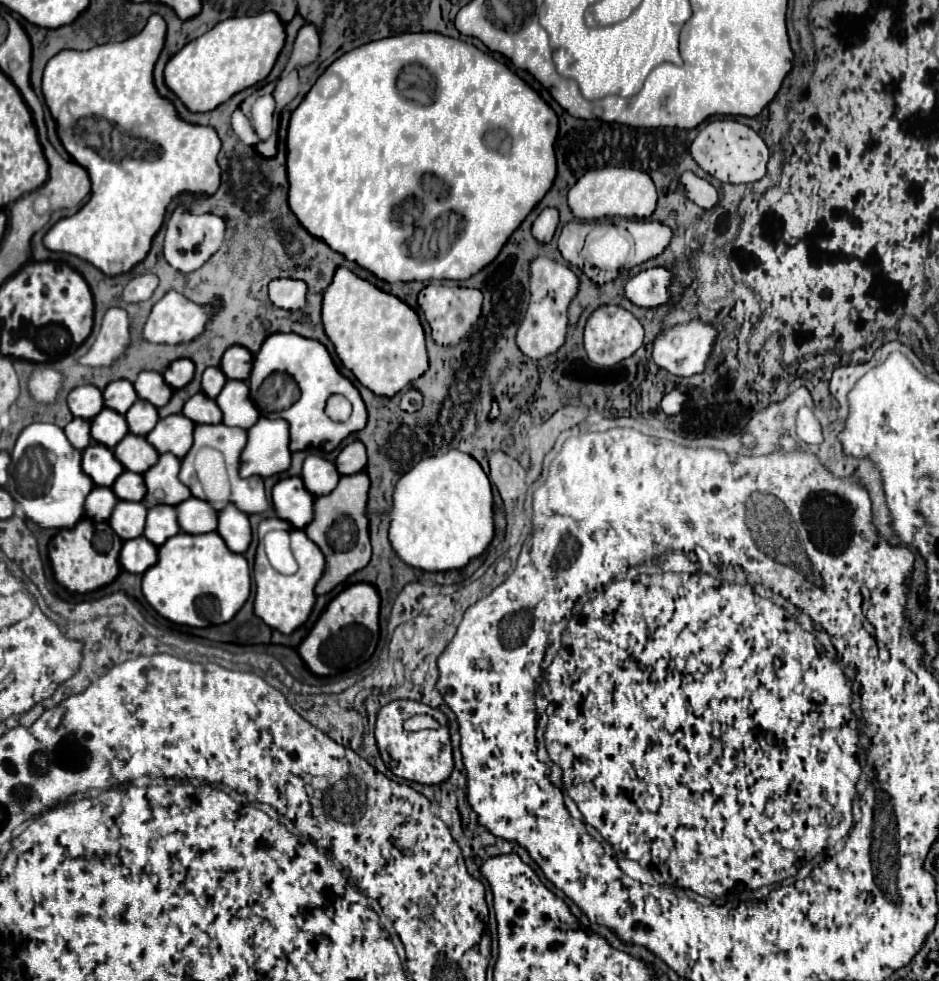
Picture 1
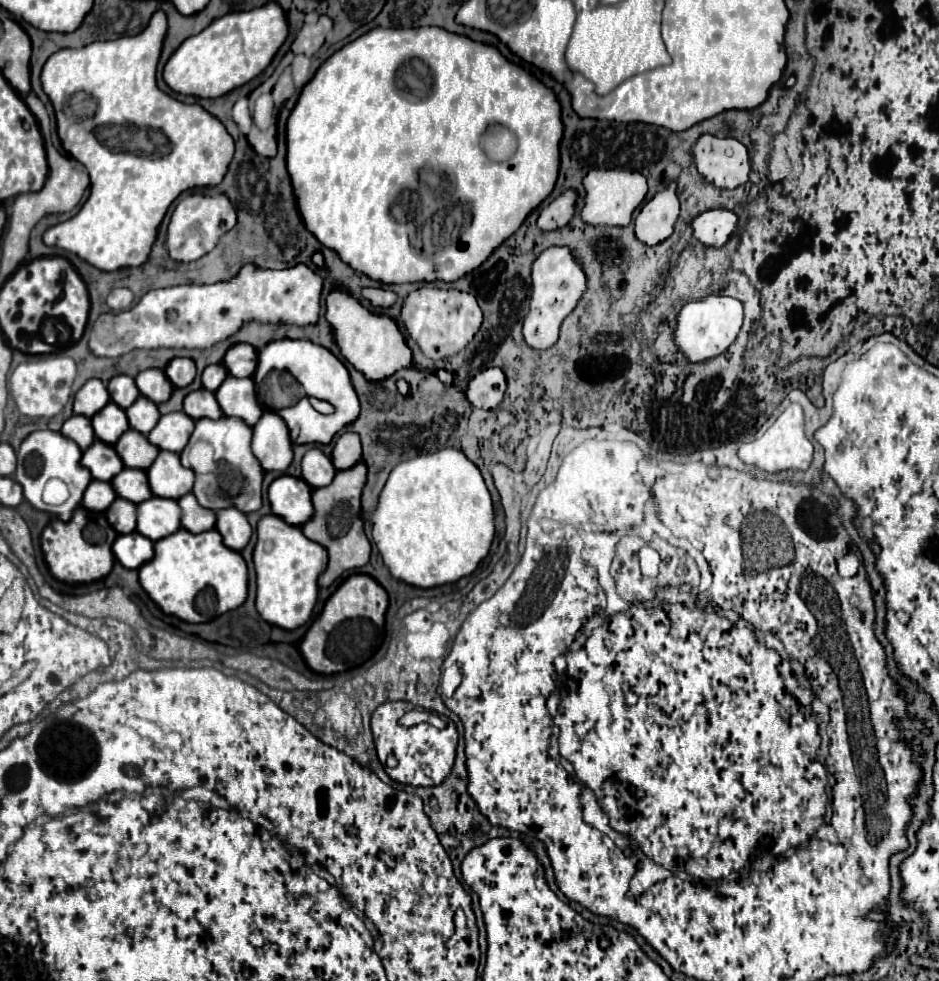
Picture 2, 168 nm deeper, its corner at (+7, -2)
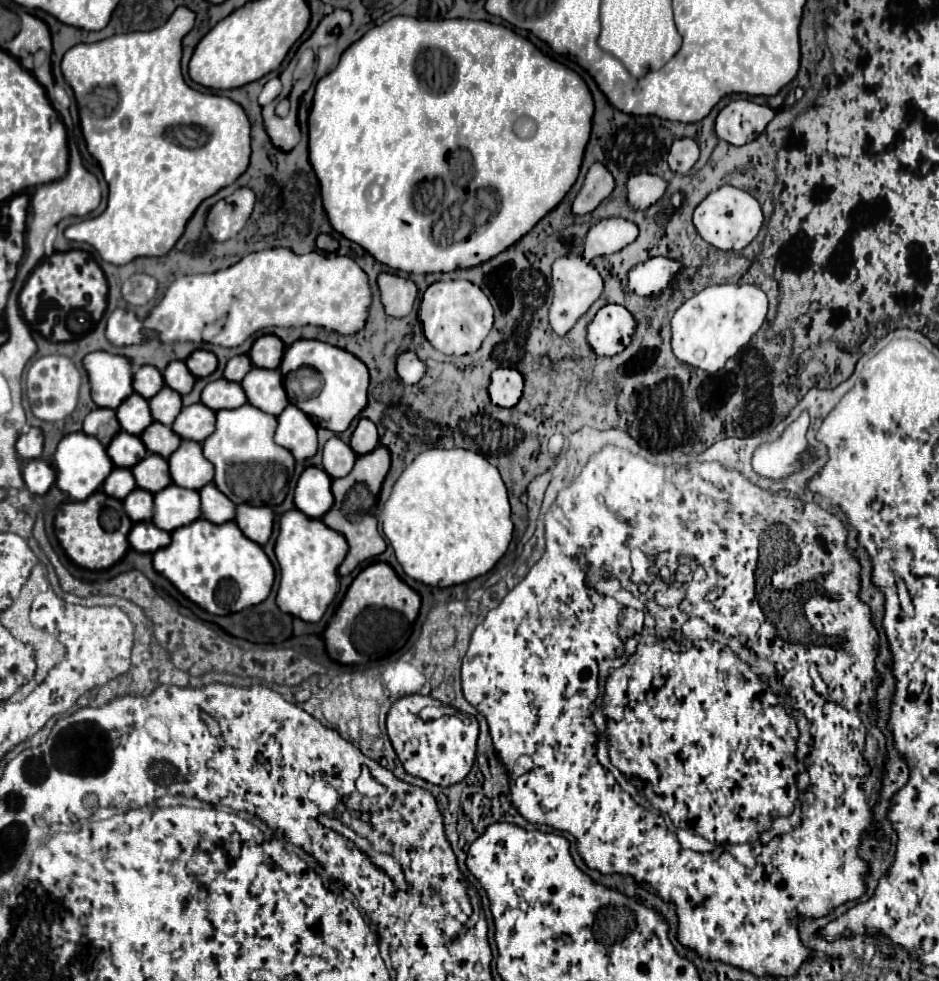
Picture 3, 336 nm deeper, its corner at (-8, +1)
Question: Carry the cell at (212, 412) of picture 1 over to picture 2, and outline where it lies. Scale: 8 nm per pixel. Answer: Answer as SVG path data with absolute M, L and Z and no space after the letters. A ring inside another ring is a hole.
M199 388L199 390L185 396L183 412L187 416L191 416L193 420L201 420L201 418L219 420L223 416L221 408L217 406L217 400L213 398L213 392L209 392L205 388Z

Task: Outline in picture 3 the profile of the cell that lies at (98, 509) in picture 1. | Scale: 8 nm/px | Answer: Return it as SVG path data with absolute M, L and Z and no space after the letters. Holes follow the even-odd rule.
M114 467L104 481L104 491L108 491L108 495L116 495L116 499L124 499L134 489L136 489L136 481L132 469L128 467Z

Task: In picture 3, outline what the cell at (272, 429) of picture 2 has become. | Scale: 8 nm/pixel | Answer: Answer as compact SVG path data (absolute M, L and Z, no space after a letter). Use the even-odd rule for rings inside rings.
M288 405L278 415L278 429L274 441L292 451L296 461L304 461L312 457L318 449L316 425L296 405Z

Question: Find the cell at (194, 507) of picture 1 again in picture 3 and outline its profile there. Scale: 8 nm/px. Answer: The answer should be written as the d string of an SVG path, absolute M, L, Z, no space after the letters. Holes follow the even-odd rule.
M214 483L202 487L200 497L204 519L212 519L212 523L228 523L228 519L234 519L236 505Z

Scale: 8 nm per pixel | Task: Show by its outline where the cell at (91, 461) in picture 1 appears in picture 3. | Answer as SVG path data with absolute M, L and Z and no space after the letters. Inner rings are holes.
M120 431L108 445L108 455L116 467L134 467L140 459L146 457L146 453L148 449L144 447L142 439L138 435L128 435L126 431Z

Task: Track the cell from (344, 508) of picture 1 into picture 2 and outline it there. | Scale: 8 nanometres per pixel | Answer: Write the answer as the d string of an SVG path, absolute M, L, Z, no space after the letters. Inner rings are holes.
M359 462L357 466L353 466L353 470L337 472L337 476L329 486L321 490L313 490L315 514L305 526L301 526L301 530L309 540L321 544L329 554L329 564L319 578L319 588L331 586L345 570L361 568L369 562L371 544L363 532L363 522L361 522L361 492L365 486L365 478L367 478L365 464Z

